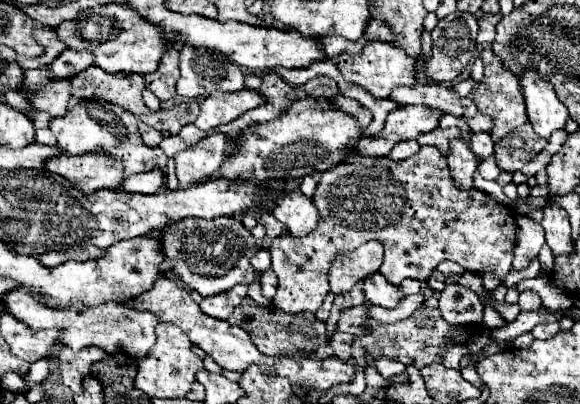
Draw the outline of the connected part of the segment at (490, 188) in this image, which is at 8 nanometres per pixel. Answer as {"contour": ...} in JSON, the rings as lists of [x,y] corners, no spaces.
{"contour":[[[476,170],[474,173],[474,188],[480,190],[498,202],[507,205],[510,199],[504,194],[502,187],[496,181],[487,181],[483,179]]]}

